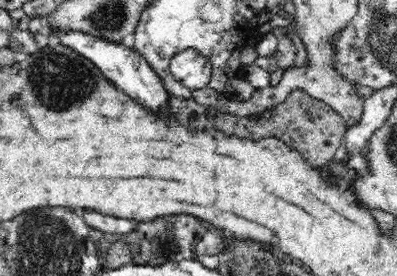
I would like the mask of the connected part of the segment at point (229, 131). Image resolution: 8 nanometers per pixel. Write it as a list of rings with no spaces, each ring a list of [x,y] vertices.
[[[293,90],[289,95],[271,110],[245,117],[230,118],[225,112],[218,112],[213,119],[215,129],[227,136],[239,136],[250,140],[261,138],[279,138],[289,147],[294,147],[315,168],[323,169],[335,155],[339,145],[344,142],[347,131],[345,119],[323,100],[311,97],[306,91]]]

